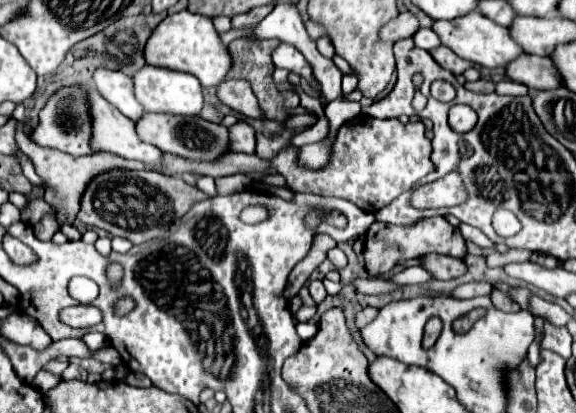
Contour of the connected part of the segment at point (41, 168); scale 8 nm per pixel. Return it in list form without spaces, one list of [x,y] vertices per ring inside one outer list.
[[[19,124],[19,132],[17,132],[17,142],[21,146],[21,150],[31,158],[35,172],[45,180],[45,184],[49,186],[45,190],[45,200],[53,206],[57,206],[57,220],[61,222],[73,222],[77,216],[77,208],[79,208],[79,198],[81,192],[85,190],[85,184],[99,172],[99,170],[109,170],[109,168],[147,168],[143,164],[131,162],[131,160],[123,160],[121,156],[115,154],[93,154],[93,156],[81,156],[81,158],[73,158],[71,154],[59,152],[59,150],[51,150],[51,148],[43,148],[39,144],[35,144],[23,130]]]

